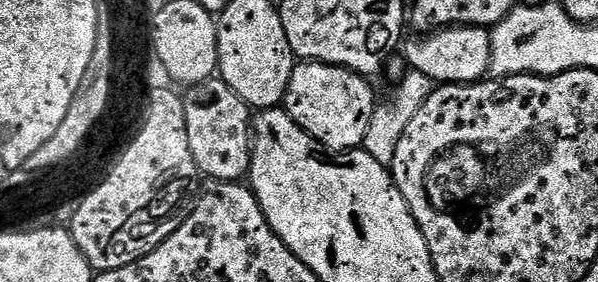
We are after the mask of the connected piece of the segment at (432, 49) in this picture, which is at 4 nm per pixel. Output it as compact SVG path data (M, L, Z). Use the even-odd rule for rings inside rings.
M445 27L419 37L407 51L407 59L414 70L425 73L432 84L478 83L488 78L491 71L491 32L485 27Z

